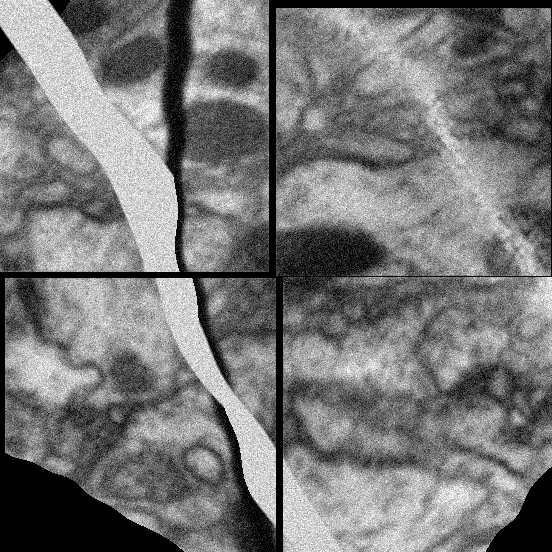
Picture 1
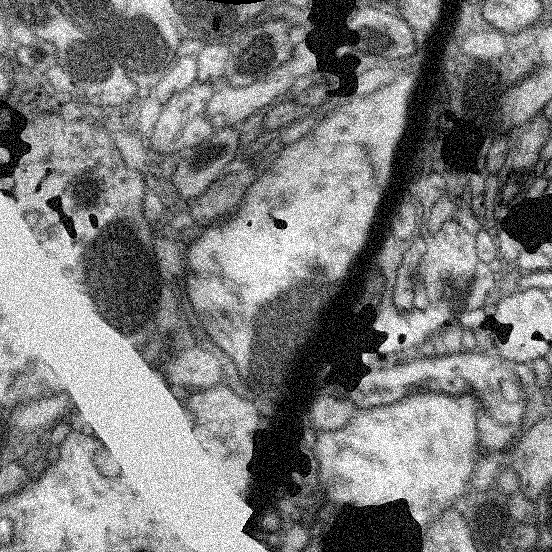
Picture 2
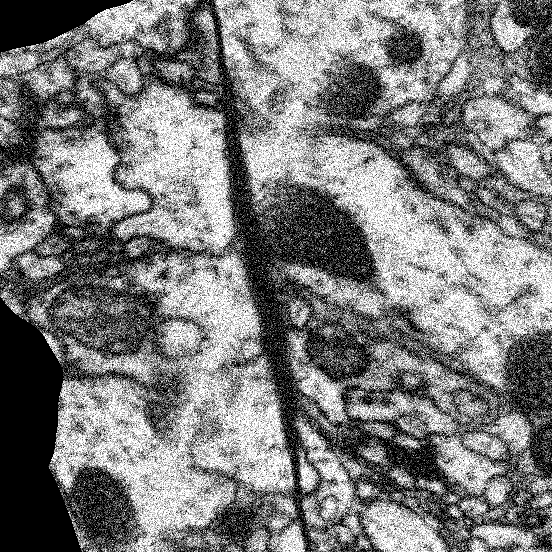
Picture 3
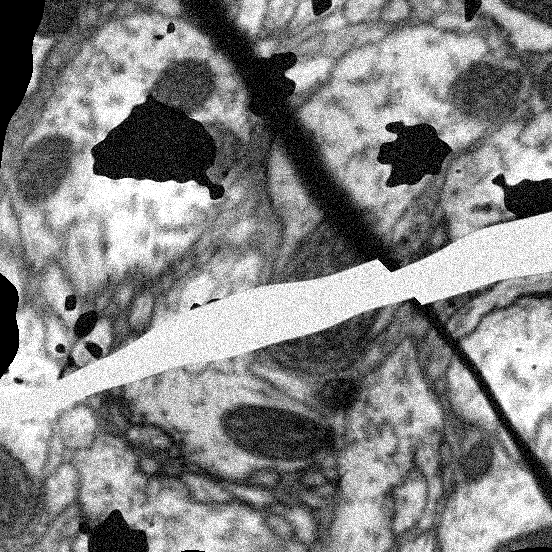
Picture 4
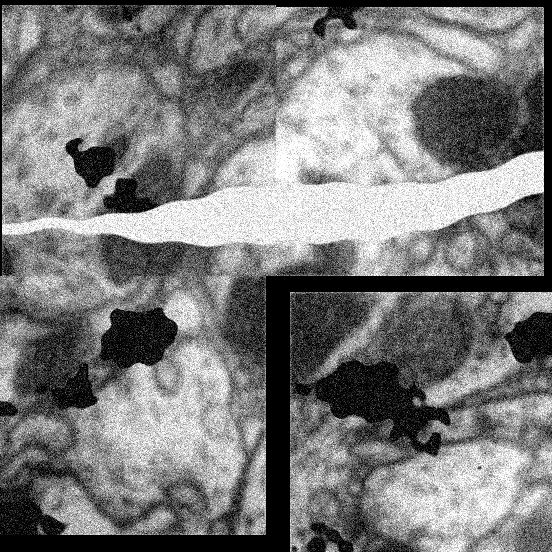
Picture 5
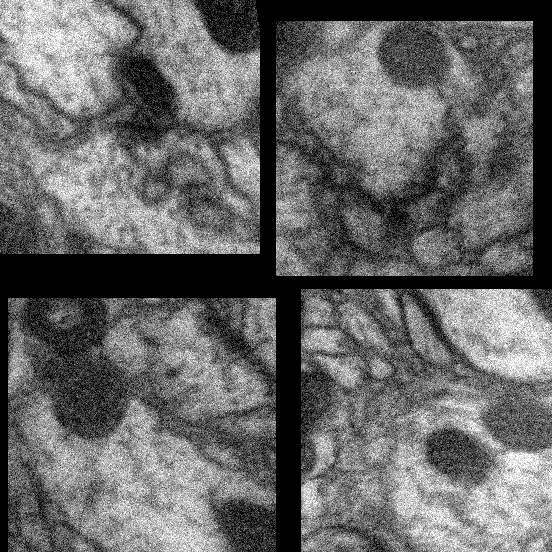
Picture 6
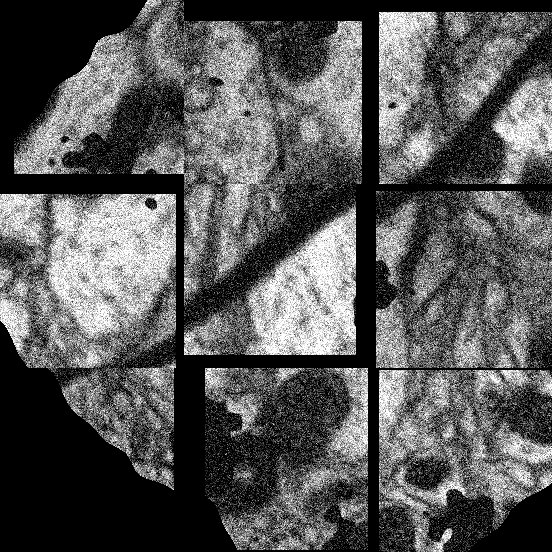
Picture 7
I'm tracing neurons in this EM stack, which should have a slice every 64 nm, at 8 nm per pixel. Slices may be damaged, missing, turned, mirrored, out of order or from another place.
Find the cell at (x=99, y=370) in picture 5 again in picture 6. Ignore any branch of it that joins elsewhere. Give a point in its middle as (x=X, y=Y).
(x=365, y=226)

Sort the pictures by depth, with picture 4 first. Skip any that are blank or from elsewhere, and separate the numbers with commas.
4, 6, 7, 1, 3, 2, 5

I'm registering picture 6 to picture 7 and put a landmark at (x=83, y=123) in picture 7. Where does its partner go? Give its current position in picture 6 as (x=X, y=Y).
(x=182, y=56)

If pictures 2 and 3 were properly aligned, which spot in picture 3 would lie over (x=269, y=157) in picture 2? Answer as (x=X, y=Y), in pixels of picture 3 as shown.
(x=481, y=214)

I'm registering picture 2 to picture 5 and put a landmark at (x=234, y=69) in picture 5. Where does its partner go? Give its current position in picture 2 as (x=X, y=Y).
(x=198, y=149)

